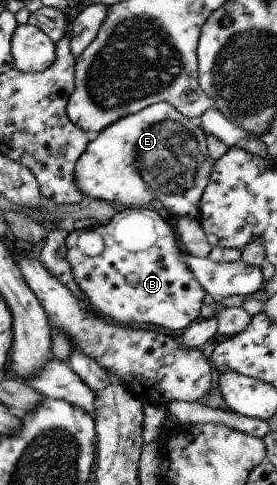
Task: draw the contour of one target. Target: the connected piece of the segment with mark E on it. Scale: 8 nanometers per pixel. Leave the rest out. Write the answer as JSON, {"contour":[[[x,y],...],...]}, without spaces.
{"contour":[[[166,102],[155,103],[138,113],[119,119],[104,131],[91,138],[86,151],[77,159],[73,177],[77,191],[86,197],[110,202],[119,208],[139,208],[145,201],[159,200],[166,206],[171,217],[199,218],[199,201],[205,187],[209,184],[211,169],[214,165],[199,122],[184,117],[177,109]]]}

